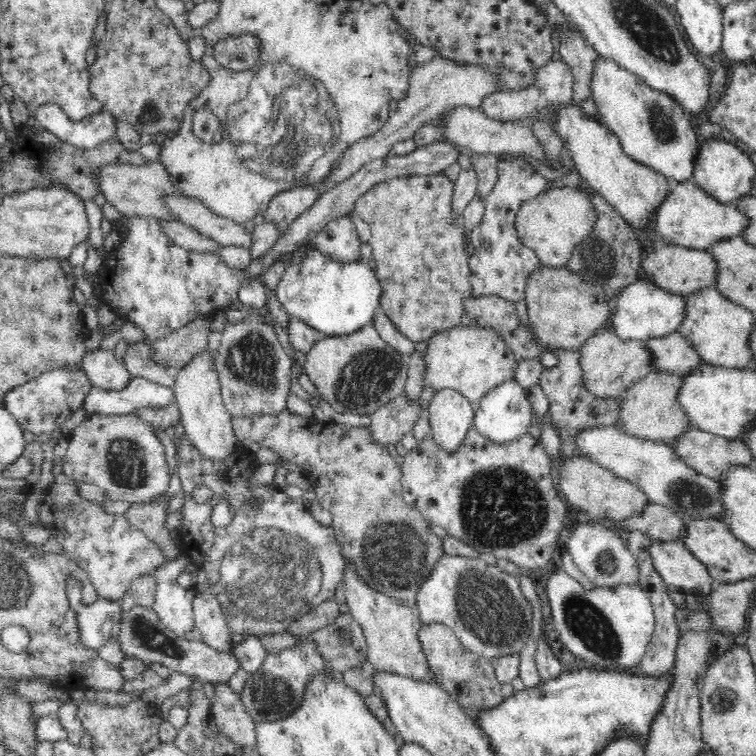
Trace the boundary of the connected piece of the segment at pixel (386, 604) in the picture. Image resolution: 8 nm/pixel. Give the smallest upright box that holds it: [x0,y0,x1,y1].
[343,564,442,685]

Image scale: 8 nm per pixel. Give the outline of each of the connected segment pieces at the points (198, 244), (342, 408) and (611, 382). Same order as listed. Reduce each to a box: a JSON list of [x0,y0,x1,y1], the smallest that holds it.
[[160,221,221,255],[304,325,408,417],[579,326,655,398]]

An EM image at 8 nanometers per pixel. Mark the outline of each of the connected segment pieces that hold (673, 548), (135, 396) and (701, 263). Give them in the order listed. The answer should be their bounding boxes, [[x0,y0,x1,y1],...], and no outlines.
[[649,540,715,598],[85,376,176,416],[641,245,719,295]]

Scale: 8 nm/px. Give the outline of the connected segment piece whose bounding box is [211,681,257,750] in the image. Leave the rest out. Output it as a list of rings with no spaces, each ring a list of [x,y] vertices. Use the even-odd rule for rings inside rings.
[[[228,683],[214,684],[211,704],[212,721],[223,734],[228,735],[236,746],[251,749],[256,746],[255,721],[246,713],[241,697]]]

